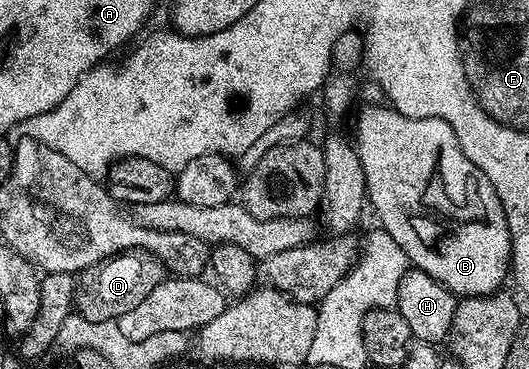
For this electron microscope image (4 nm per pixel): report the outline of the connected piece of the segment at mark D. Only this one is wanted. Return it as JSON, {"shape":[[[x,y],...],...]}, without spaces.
{"shape":[[[126,250],[123,254],[115,254],[111,258],[105,258],[102,262],[95,263],[82,270],[77,278],[77,287],[73,293],[73,304],[76,313],[81,314],[92,322],[112,322],[123,312],[131,312],[160,282],[164,282],[167,271],[164,264],[155,256],[151,256],[146,250]]]}

